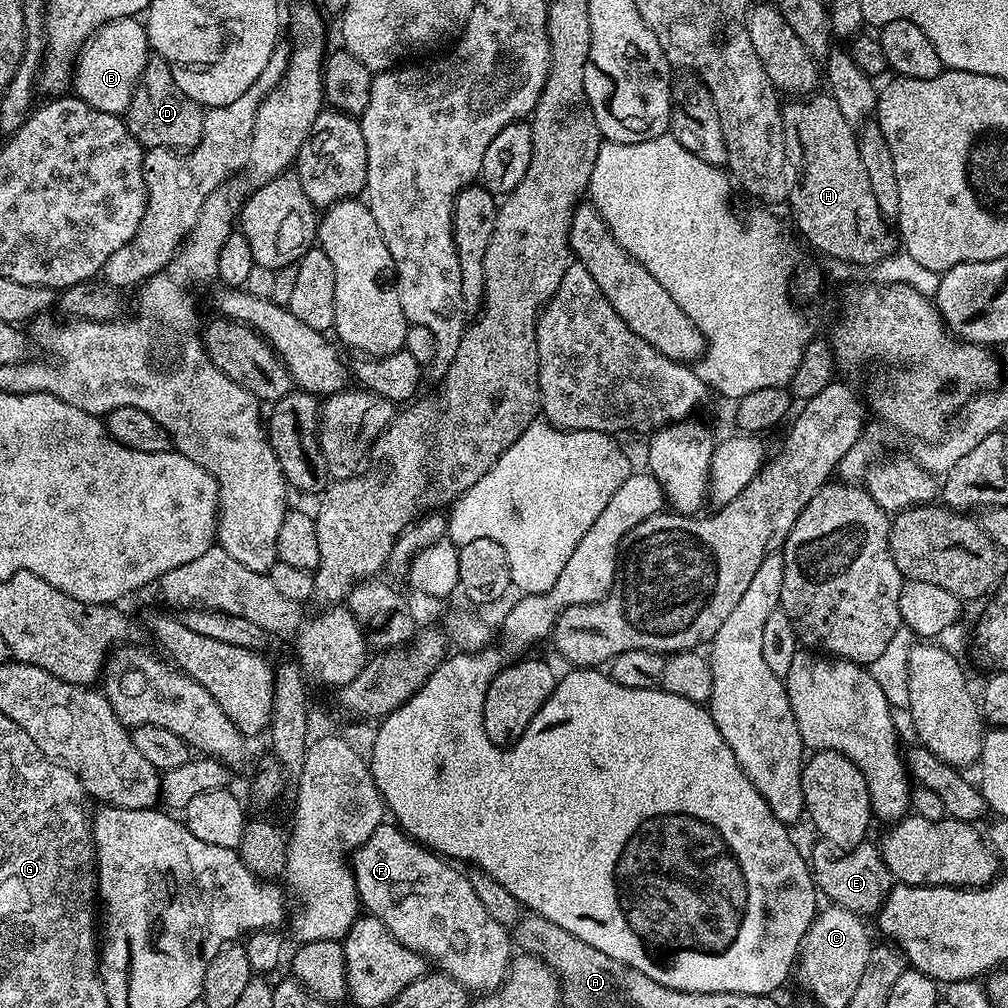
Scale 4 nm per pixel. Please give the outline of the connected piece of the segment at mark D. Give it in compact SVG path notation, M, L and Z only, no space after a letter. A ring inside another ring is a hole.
M149 55L144 73L136 83L136 93L130 102L128 111L123 113L125 126L134 134L134 138L146 150L149 148L171 148L173 150L190 150L198 146L202 138L205 109L194 98L178 90L174 74L166 58Z

